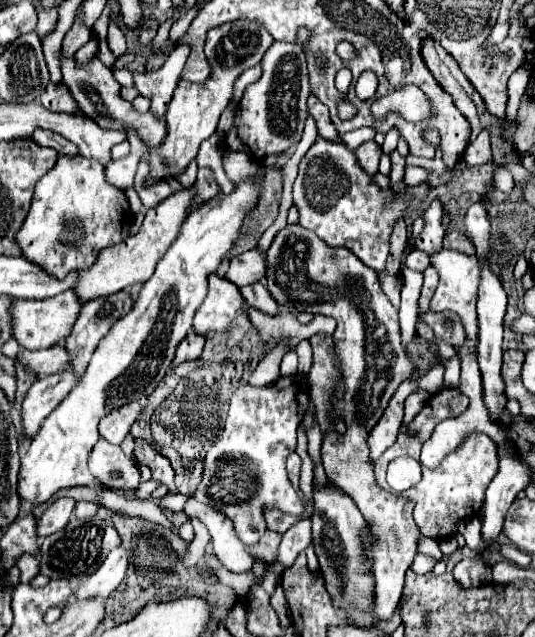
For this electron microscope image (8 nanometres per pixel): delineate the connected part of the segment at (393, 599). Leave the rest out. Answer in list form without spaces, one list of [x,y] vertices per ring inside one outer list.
[[[286,225],[276,239],[272,241],[268,249],[268,273],[266,273],[266,283],[272,293],[272,297],[286,307],[294,307],[298,311],[310,311],[310,313],[320,313],[320,315],[330,315],[338,321],[338,327],[333,333],[334,353],[338,353],[336,363],[340,371],[340,381],[334,385],[334,403],[330,417],[334,419],[344,419],[346,423],[346,433],[334,433],[328,431],[322,437],[322,463],[326,469],[328,479],[338,485],[342,491],[346,491],[354,503],[358,505],[360,513],[364,515],[370,533],[372,533],[372,557],[374,557],[374,577],[376,577],[376,611],[378,617],[388,621],[392,613],[396,611],[396,605],[402,597],[404,589],[404,575],[408,567],[412,565],[416,553],[418,553],[418,537],[420,531],[412,519],[412,509],[414,501],[404,499],[402,495],[394,495],[390,491],[384,491],[376,485],[374,481],[374,467],[370,465],[370,449],[366,445],[366,437],[372,431],[372,427],[380,421],[390,397],[398,389],[398,385],[404,379],[410,379],[418,369],[414,363],[410,363],[410,357],[402,345],[400,339],[400,325],[398,325],[398,309],[390,303],[390,299],[384,295],[378,275],[370,271],[352,251],[346,251],[346,247],[330,247],[318,235],[306,231],[304,227],[296,225]]]

